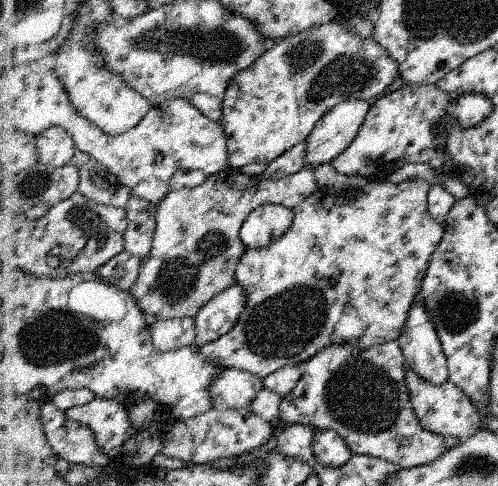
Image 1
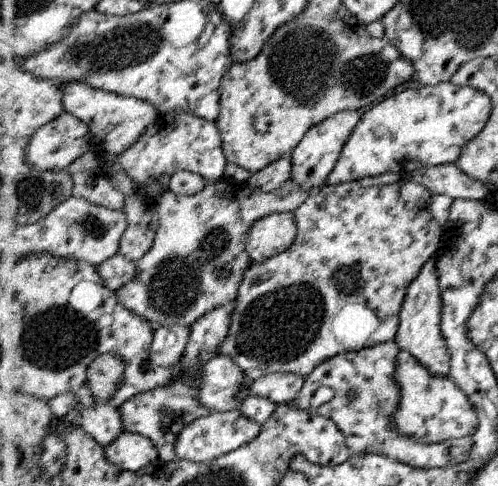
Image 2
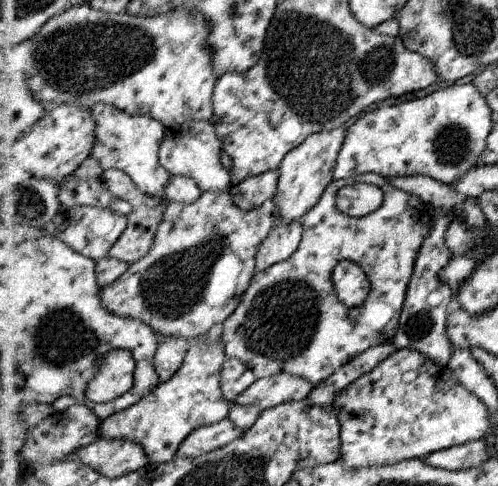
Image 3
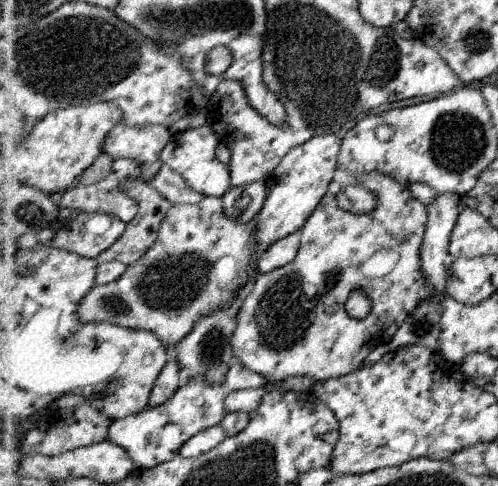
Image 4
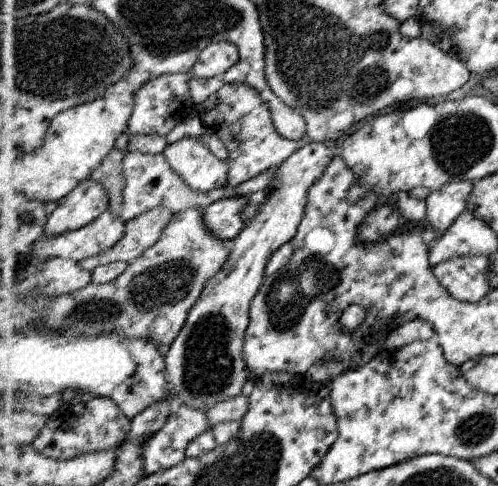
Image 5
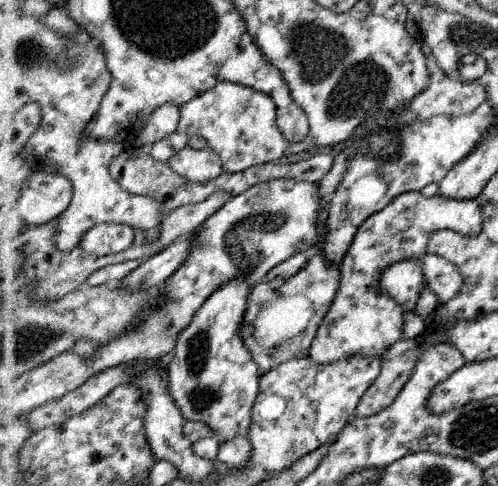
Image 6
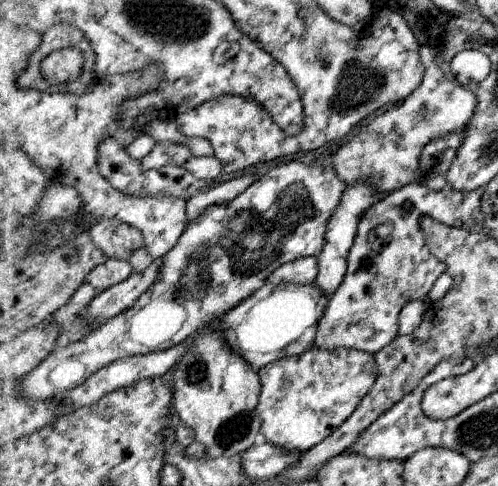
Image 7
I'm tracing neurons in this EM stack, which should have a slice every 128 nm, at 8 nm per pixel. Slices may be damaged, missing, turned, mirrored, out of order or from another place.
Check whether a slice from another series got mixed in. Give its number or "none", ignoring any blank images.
none

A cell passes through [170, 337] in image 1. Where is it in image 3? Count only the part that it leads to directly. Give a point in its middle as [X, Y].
[170, 358]

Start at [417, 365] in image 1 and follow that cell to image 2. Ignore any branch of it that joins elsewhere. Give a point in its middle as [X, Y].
[419, 332]

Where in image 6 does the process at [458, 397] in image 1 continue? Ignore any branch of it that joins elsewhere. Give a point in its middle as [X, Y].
[485, 432]

